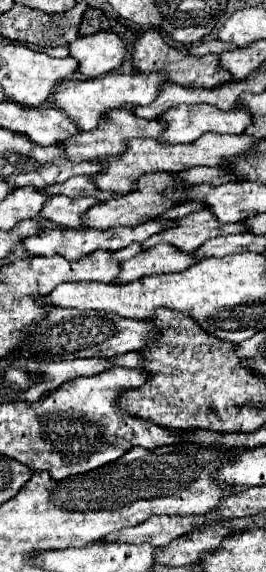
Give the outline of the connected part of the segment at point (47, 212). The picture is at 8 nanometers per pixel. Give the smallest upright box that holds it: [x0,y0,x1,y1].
[41,196,99,228]

